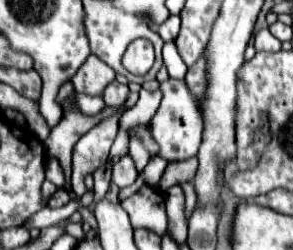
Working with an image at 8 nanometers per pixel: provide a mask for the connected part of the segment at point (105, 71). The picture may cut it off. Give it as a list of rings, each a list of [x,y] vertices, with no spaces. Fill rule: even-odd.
[[[91,54],[71,81],[74,90],[85,95],[101,96],[106,86],[115,80],[116,73],[97,56]]]

